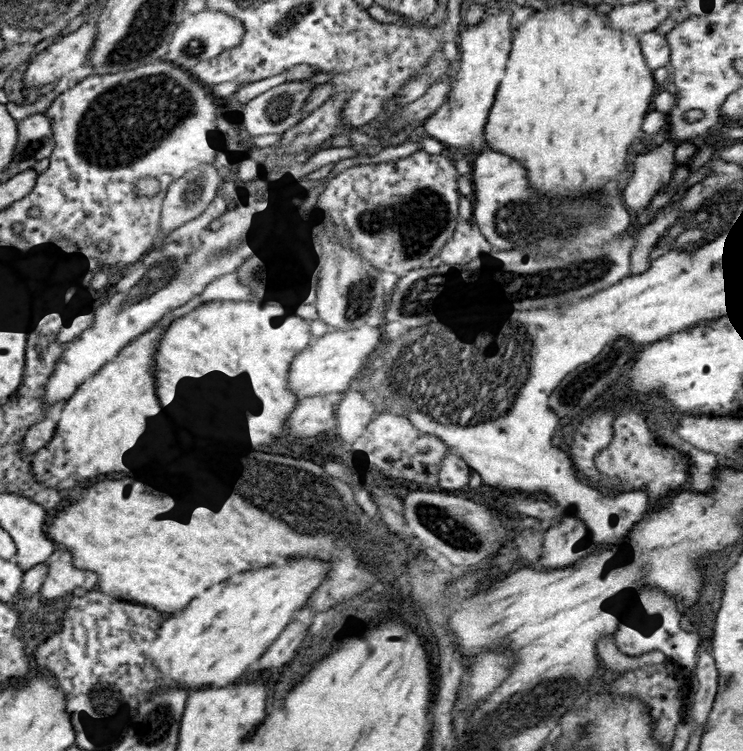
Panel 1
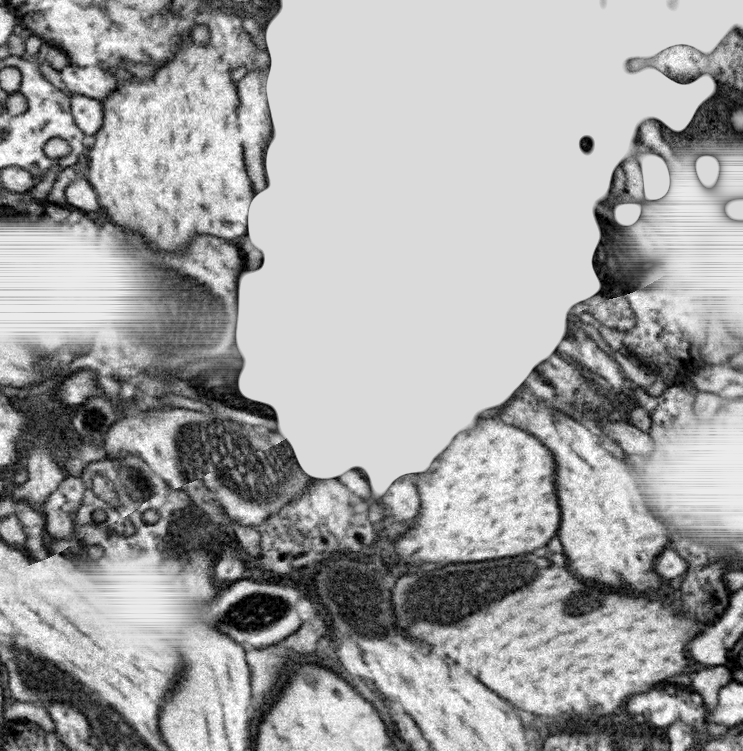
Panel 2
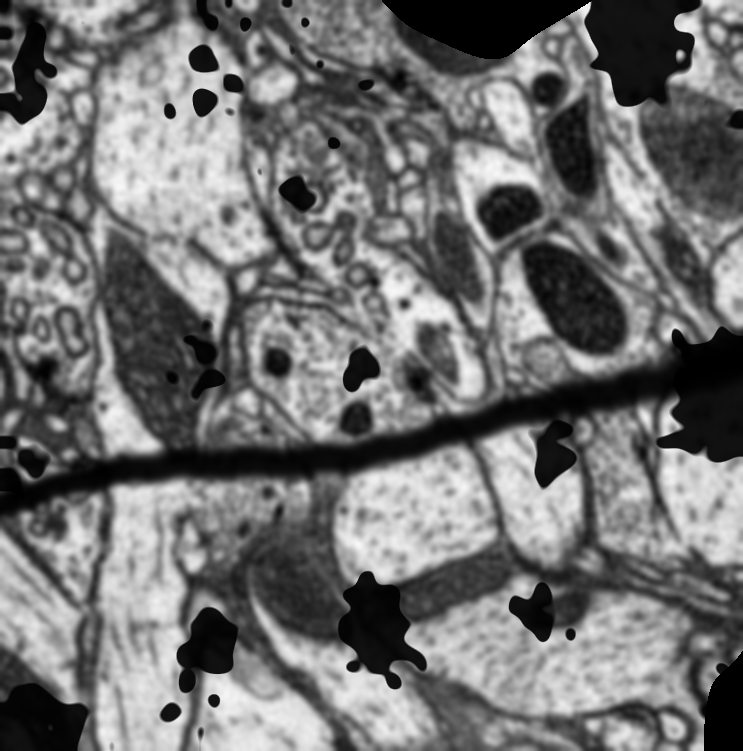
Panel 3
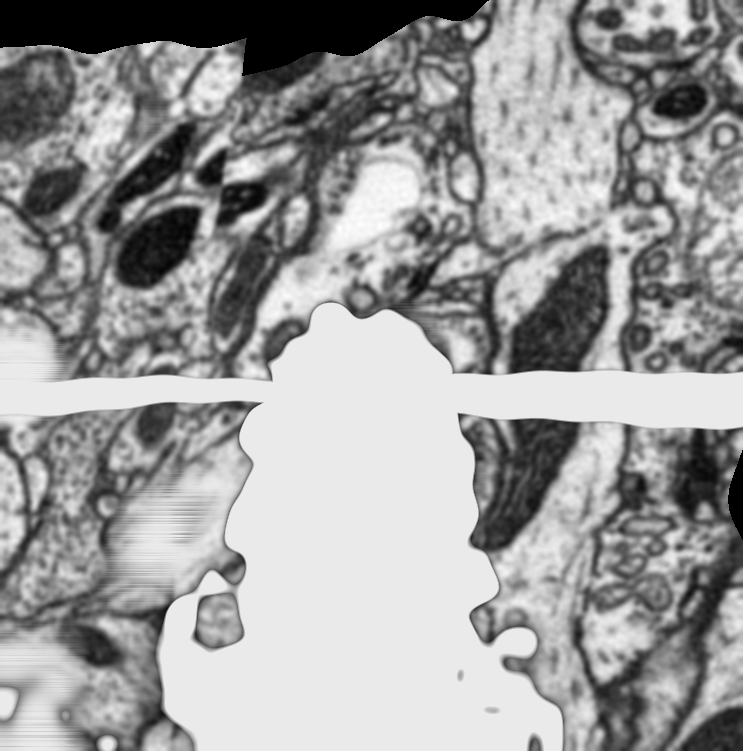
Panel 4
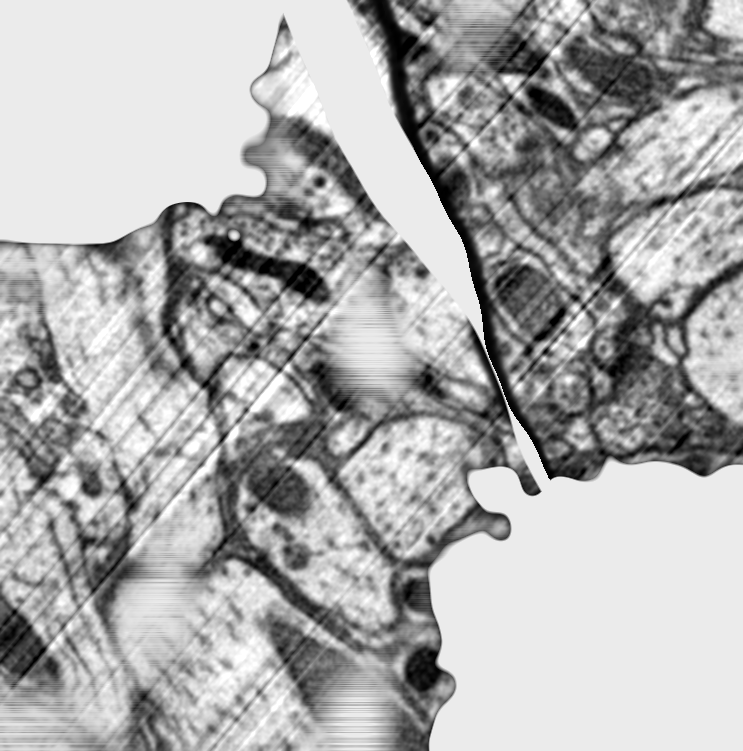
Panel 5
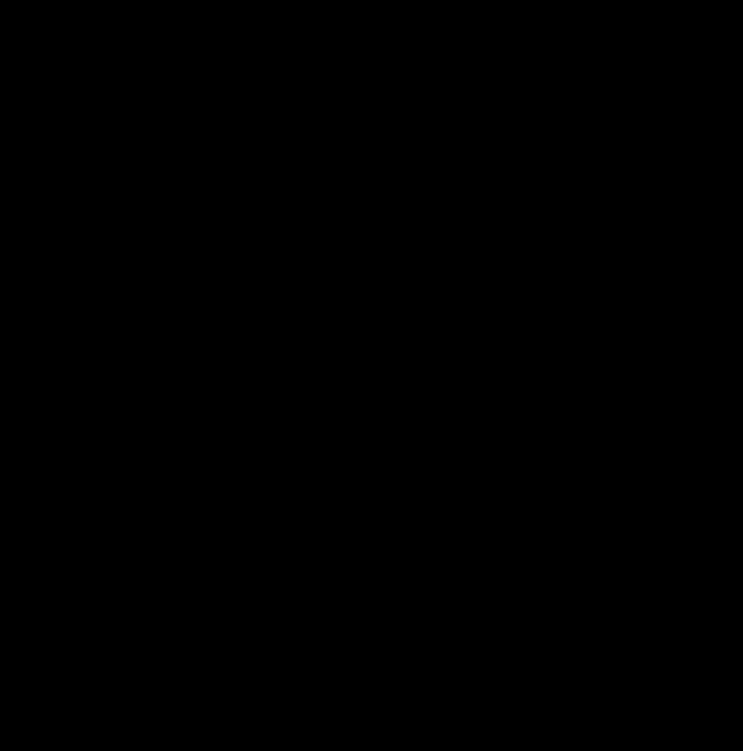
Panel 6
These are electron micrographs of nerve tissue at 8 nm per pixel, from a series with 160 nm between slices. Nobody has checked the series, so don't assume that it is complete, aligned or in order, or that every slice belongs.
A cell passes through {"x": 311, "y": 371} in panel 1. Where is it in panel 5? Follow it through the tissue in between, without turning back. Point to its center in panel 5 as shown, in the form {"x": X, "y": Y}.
{"x": 256, "y": 394}

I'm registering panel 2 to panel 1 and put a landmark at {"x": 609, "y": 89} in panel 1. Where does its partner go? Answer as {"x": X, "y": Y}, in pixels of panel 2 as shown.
{"x": 135, "y": 175}

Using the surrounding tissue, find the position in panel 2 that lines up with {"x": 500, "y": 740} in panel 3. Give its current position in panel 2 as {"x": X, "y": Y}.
{"x": 552, "y": 719}

